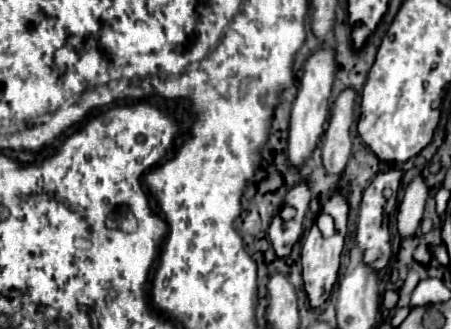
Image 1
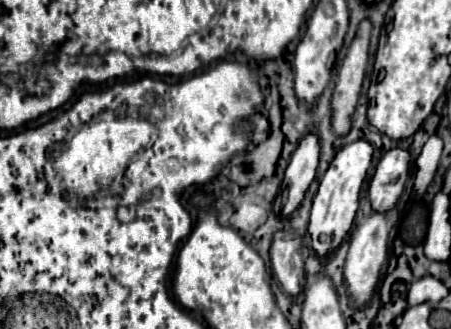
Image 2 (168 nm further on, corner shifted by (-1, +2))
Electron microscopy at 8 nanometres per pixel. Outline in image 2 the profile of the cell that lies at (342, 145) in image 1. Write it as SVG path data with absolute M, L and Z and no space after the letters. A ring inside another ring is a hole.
M365 18L363 22L359 22L357 34L351 46L347 48L347 54L337 72L333 88L333 132L337 136L345 136L351 128L351 116L357 106L369 58L371 28L371 20Z

